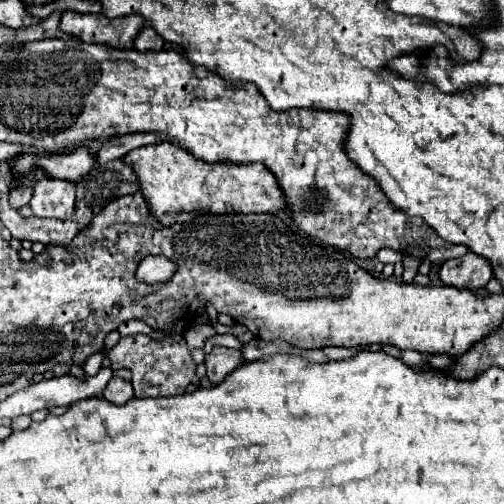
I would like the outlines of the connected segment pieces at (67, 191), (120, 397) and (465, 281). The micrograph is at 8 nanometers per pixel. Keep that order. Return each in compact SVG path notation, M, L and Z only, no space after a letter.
M43 178L35 184L29 206L39 218L67 220L75 210L75 184L57 178Z
M111 378L107 388L105 388L105 392L103 392L103 396L111 404L119 406L119 404L125 404L127 400L133 398L133 386L131 386L131 382L127 382L123 378Z
M469 252L461 258L443 262L443 266L439 268L439 278L445 286L481 290L493 278L493 270L491 270L491 264L483 256Z

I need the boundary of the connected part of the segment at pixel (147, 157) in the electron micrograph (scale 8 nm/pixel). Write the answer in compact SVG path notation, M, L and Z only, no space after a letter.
M171 142L135 148L123 160L139 174L141 194L163 226L173 226L199 214L261 214L285 206L275 176L259 162L209 164Z

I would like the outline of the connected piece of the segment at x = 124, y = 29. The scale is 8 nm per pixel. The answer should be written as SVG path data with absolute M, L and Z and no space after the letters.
M63 12L61 30L73 34L81 42L107 44L111 48L133 48L139 30L145 26L143 16L121 16L107 18L103 14L77 14Z

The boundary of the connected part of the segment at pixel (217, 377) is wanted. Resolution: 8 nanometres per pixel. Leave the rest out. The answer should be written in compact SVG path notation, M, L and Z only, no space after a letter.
M215 346L207 358L205 358L205 366L207 366L207 378L213 384L219 384L225 380L227 374L231 374L233 370L237 370L241 364L245 364L241 350L233 350L233 348L223 348L223 346Z

